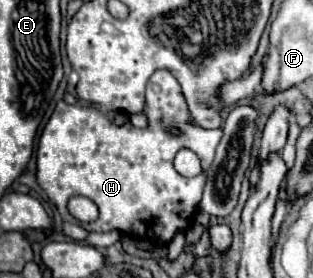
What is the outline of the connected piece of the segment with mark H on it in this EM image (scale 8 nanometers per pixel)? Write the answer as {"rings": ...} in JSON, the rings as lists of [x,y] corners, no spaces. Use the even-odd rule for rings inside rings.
{"rings":[[[155,71],[149,79],[145,92],[144,114],[149,119],[149,125],[145,129],[137,129],[131,123],[115,125],[111,123],[101,111],[87,105],[69,105],[65,101],[59,101],[55,107],[55,113],[51,115],[49,123],[45,125],[39,147],[37,147],[37,183],[47,193],[47,197],[55,203],[59,209],[63,221],[75,221],[75,217],[69,213],[67,203],[71,197],[83,195],[97,203],[99,217],[91,225],[83,225],[87,231],[121,231],[133,237],[145,237],[153,239],[161,245],[169,245],[177,233],[183,233],[199,207],[205,175],[197,175],[195,179],[185,179],[173,169],[173,157],[181,147],[191,149],[199,159],[203,171],[211,167],[211,161],[215,157],[217,143],[223,137],[221,129],[199,129],[191,121],[191,113],[187,113],[187,101],[183,101],[183,93],[179,89],[179,81],[167,71]],[[169,127],[177,127],[183,133],[179,137],[169,135]]]}

